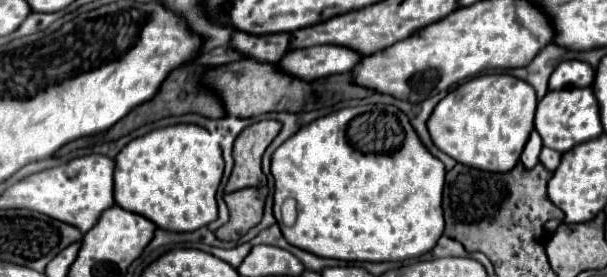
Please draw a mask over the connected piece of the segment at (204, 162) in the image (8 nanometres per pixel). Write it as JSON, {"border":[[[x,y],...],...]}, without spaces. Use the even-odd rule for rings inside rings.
{"border":[[[177,124],[153,130],[131,140],[115,156],[115,204],[151,220],[169,232],[193,232],[217,220],[217,186],[223,176],[219,144],[195,124]]]}

